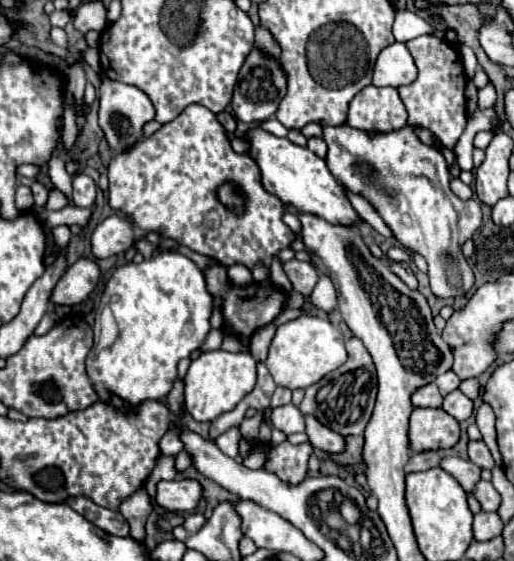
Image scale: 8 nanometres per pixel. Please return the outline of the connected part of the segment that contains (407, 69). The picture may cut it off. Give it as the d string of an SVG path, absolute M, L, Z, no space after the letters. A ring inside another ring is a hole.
M394 42L380 52L376 66L374 66L372 84L398 88L398 86L410 84L416 78L416 74L418 74L418 70L416 70L416 64L414 64L406 44Z

